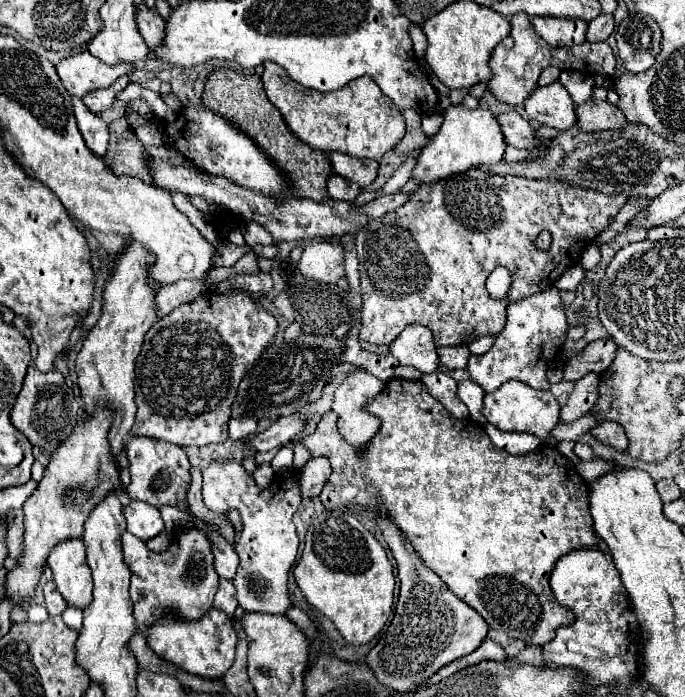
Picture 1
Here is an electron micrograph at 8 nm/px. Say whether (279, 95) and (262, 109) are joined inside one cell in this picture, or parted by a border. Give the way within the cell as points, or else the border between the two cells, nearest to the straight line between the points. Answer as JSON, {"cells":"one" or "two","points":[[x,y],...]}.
{"cells":"two","points":[[261,76],[264,90],[270,102],[282,113],[290,130],[300,140],[312,146],[312,148],[329,153]]}

